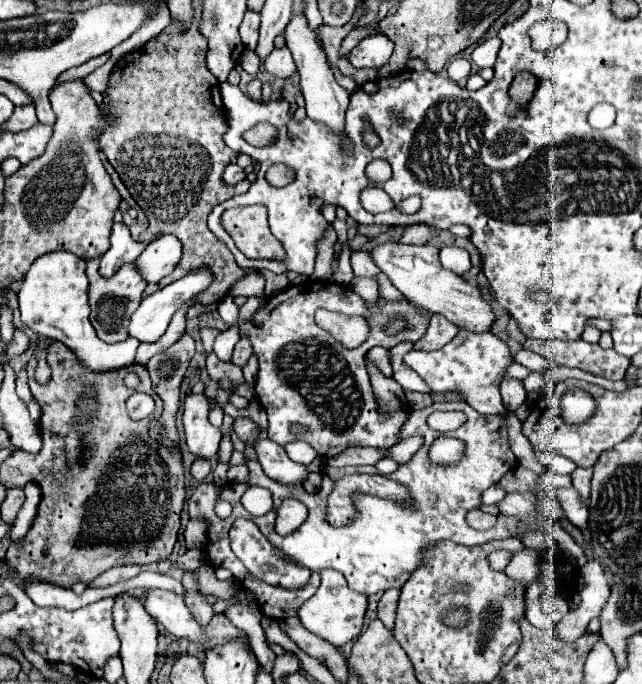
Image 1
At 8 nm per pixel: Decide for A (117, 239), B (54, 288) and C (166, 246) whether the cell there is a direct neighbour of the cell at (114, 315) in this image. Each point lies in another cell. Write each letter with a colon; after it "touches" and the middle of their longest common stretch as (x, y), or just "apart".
A: touches (114, 273)
B: touches (90, 312)
C: touches (139, 273)

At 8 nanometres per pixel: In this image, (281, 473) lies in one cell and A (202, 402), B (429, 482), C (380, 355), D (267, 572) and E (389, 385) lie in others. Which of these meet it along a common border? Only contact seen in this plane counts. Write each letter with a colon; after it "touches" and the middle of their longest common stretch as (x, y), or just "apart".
A: apart
B: touches (274, 479)
C: apart
D: apart
E: apart

